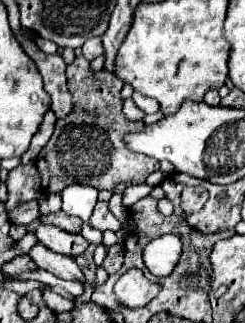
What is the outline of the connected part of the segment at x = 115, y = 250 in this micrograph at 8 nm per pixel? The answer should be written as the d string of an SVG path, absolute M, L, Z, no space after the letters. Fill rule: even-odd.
M113 244L111 248L107 248L107 256L103 260L103 268L109 272L109 274L115 274L121 266L123 266L123 258L125 258L125 250L121 244Z

